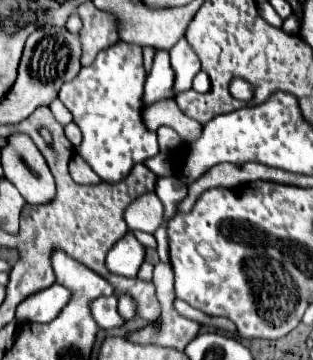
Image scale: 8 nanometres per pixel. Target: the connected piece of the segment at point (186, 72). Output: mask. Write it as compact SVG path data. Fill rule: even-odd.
M180 39L170 49L170 63L172 63L172 69L176 73L176 81L172 87L172 93L176 97L180 91L186 91L192 87L192 79L200 71L200 59L186 45L186 39Z

